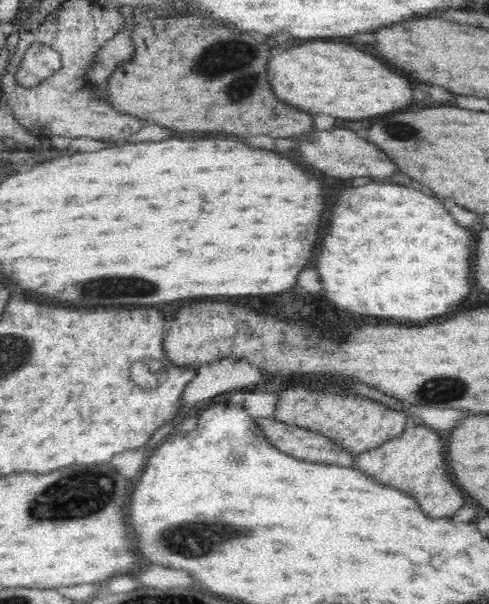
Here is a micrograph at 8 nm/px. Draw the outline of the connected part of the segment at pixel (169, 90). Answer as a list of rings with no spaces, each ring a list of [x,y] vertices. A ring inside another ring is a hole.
[[[139,6],[120,8],[121,14],[124,16],[126,24],[134,25],[131,34],[134,42],[134,58],[126,62],[126,66],[120,66],[116,68],[116,72],[110,76],[110,100],[112,104],[120,110],[120,112],[128,112],[132,116],[138,116],[142,120],[152,120],[156,124],[162,124],[166,128],[174,128],[174,130],[180,130],[180,128],[190,128],[190,132],[210,132],[210,130],[224,130],[228,134],[236,134],[240,138],[246,138],[246,136],[260,136],[260,134],[266,134],[266,136],[272,136],[272,138],[286,138],[286,136],[298,136],[298,134],[312,134],[314,132],[314,115],[308,112],[302,112],[302,110],[296,108],[292,104],[288,104],[284,101],[280,101],[276,94],[272,92],[270,84],[268,84],[268,76],[266,76],[266,66],[268,66],[268,54],[270,54],[270,46],[262,44],[256,48],[250,48],[250,34],[248,32],[238,32],[238,30],[232,30],[232,28],[224,28],[224,26],[218,26],[215,24],[214,19],[208,17],[196,17],[196,15],[179,15],[168,16],[166,18],[152,17],[141,13]]]

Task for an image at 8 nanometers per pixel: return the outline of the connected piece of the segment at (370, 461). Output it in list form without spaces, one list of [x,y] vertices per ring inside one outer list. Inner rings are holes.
[[[412,426],[396,438],[373,448],[372,450],[356,455],[352,467],[364,471],[367,476],[372,476],[382,484],[390,484],[416,496],[424,512],[432,518],[436,516],[450,516],[458,508],[464,506],[464,494],[456,488],[448,474],[446,464],[446,440],[426,426]]]

